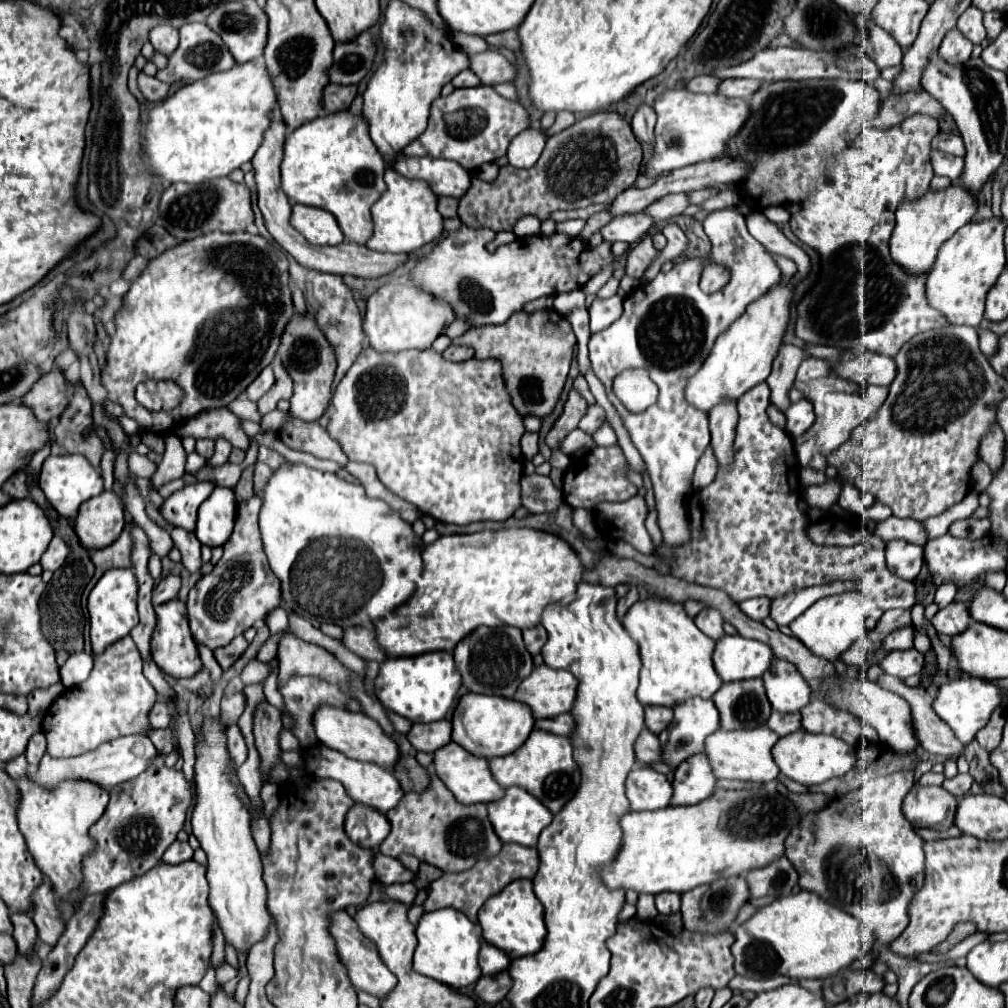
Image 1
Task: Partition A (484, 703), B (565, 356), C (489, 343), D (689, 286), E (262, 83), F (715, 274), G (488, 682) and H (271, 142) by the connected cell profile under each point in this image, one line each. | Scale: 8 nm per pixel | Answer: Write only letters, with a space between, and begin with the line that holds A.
A
B C
D
E
F
G
H

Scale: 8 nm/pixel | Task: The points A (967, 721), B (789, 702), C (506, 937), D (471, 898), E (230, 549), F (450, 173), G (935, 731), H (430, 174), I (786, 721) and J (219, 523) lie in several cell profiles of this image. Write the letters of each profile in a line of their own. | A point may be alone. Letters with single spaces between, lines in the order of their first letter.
A
B
C
D
E
F H
G
I
J

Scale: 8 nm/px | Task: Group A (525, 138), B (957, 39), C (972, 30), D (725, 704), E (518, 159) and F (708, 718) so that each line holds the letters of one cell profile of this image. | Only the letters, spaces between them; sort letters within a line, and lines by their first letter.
A E
B
C
D
F

